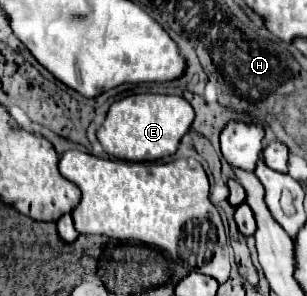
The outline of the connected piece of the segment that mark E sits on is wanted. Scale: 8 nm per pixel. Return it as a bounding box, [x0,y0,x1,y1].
[96,94,194,162]

